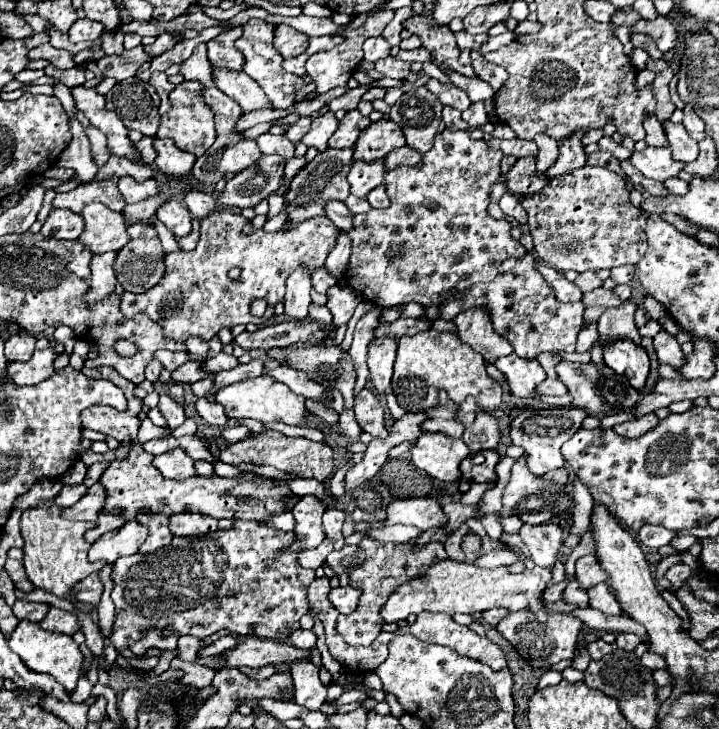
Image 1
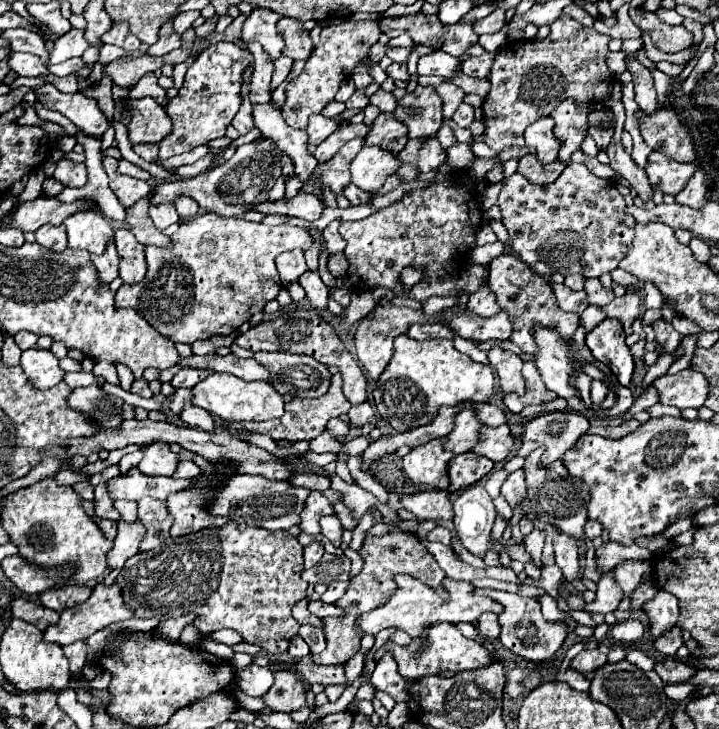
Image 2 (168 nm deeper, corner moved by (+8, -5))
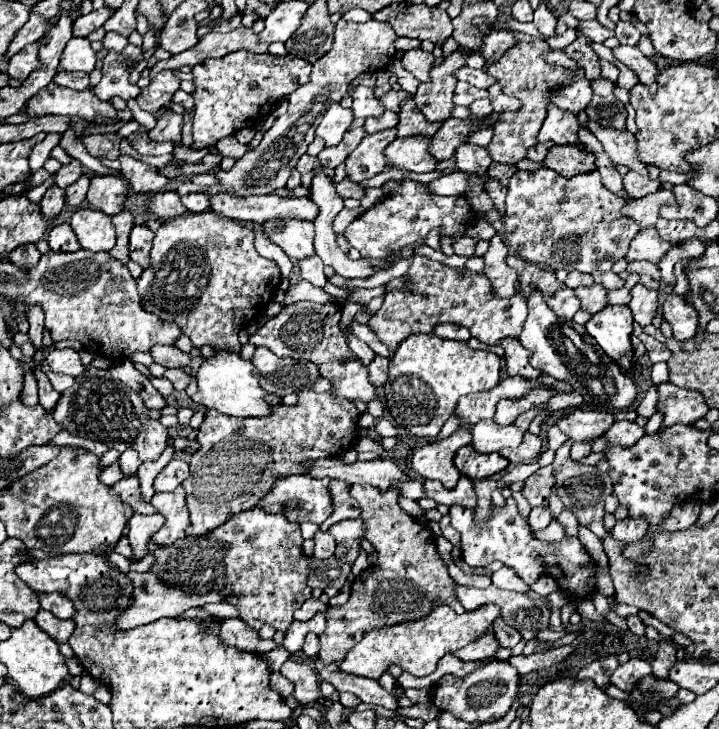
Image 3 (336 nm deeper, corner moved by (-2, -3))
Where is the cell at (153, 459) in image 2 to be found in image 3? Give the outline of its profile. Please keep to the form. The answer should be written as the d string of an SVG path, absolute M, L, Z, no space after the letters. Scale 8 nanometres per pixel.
M90 367L76 377L76 383L60 395L60 401L52 413L54 421L68 433L100 441L108 449L124 453L126 449L138 451L142 461L158 459L168 445L168 431L160 421L148 417L148 409L138 393L128 385L116 381L110 371Z

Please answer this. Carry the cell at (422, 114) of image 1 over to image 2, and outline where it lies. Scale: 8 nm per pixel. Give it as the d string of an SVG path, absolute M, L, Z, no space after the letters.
M416 87L412 93L404 95L394 117L408 127L408 139L432 139L442 125L442 101L434 95L434 87Z

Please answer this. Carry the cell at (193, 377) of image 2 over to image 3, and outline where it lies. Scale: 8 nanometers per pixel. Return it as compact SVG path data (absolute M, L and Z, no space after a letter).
M166 369L164 377L166 377L166 379L174 385L174 389L178 389L178 391L186 389L188 383L194 379L194 377L190 377L190 375L186 375L182 369Z

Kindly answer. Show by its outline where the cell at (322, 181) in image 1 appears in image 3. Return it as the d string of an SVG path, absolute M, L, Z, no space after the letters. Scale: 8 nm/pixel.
M386 129L386 131L380 131L380 133L366 135L360 141L360 145L346 159L348 179L360 183L368 177L374 177L376 173L382 173L384 165L386 165L384 149L394 139L396 139L396 129Z

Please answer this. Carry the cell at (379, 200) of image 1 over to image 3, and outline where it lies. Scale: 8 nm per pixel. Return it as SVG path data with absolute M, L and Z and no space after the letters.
M342 179L340 183L334 183L334 187L336 187L336 193L338 193L342 199L346 199L346 197L362 199L362 193L364 193L364 189L362 189L358 183L350 181L350 179Z

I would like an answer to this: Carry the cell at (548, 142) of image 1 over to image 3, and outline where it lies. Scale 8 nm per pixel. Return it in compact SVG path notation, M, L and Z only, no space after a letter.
M548 103L548 115L538 133L538 141L540 143L554 141L556 145L572 145L572 143L580 145L578 129L580 129L580 123L574 113L562 111L556 105Z

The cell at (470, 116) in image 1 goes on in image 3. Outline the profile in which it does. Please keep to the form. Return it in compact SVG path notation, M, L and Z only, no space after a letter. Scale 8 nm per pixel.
M478 99L470 105L470 111L476 115L476 117L486 117L488 113L492 113L492 101L490 99Z

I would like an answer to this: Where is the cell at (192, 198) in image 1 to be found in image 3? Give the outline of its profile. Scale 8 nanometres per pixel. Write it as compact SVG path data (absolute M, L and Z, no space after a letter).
M190 193L190 195L182 197L182 205L190 213L202 213L202 211L208 209L208 195L204 195L204 193Z

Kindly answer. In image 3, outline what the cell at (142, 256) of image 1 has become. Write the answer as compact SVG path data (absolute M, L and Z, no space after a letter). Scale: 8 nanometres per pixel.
M136 225L130 233L130 259L148 269L150 265L150 247L152 247L154 233L146 225Z

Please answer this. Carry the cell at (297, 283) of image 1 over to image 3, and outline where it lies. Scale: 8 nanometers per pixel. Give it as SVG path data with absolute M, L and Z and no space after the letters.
M270 219L264 223L264 233L282 247L282 251L298 261L304 257L314 255L312 239L314 239L314 225L312 221L302 219Z

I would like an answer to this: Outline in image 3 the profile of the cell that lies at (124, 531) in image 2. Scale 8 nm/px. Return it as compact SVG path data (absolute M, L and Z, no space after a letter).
M160 513L154 515L134 515L128 521L128 541L132 545L132 551L138 559L146 557L146 543L150 537L164 525L164 517Z

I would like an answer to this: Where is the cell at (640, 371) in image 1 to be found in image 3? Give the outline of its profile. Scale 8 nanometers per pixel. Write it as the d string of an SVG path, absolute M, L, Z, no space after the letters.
M606 305L602 311L594 313L590 321L584 325L586 331L596 339L600 349L616 359L624 371L632 367L632 311L628 305Z

